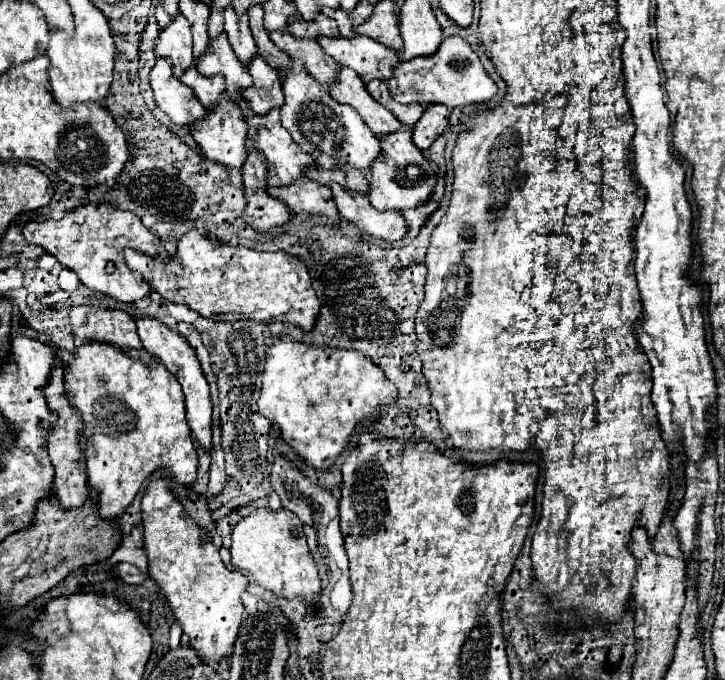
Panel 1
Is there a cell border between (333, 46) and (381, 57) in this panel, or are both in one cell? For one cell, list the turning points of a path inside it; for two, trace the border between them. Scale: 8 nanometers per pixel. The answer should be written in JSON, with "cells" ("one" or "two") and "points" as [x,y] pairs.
{"cells":"one","points":[[358,49]]}

